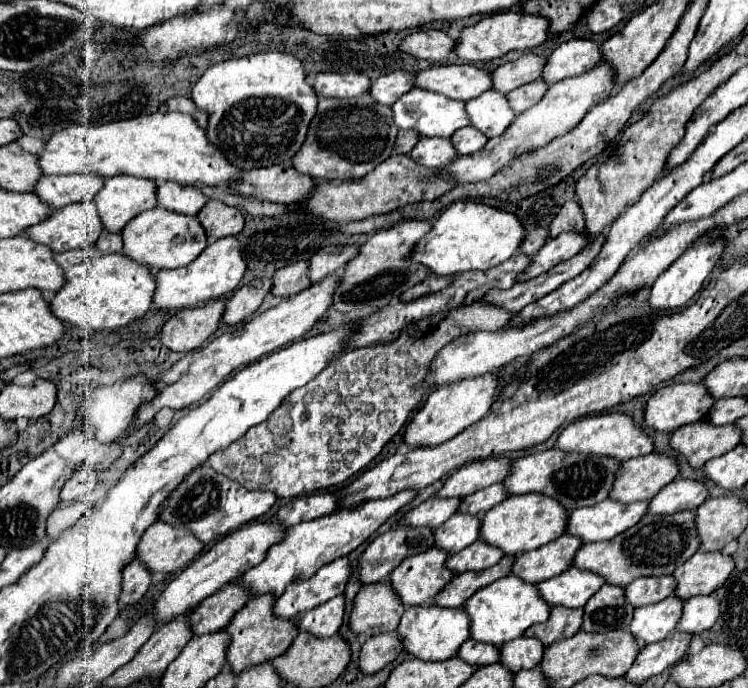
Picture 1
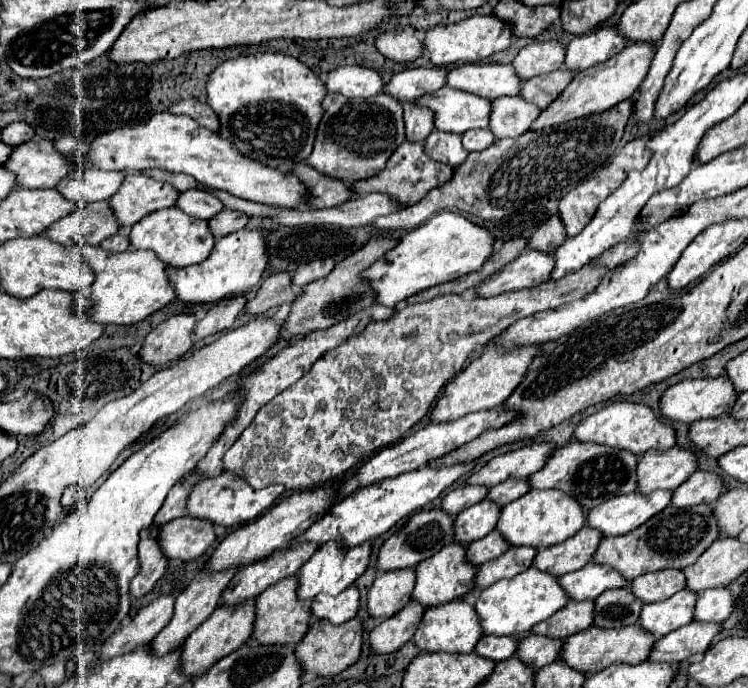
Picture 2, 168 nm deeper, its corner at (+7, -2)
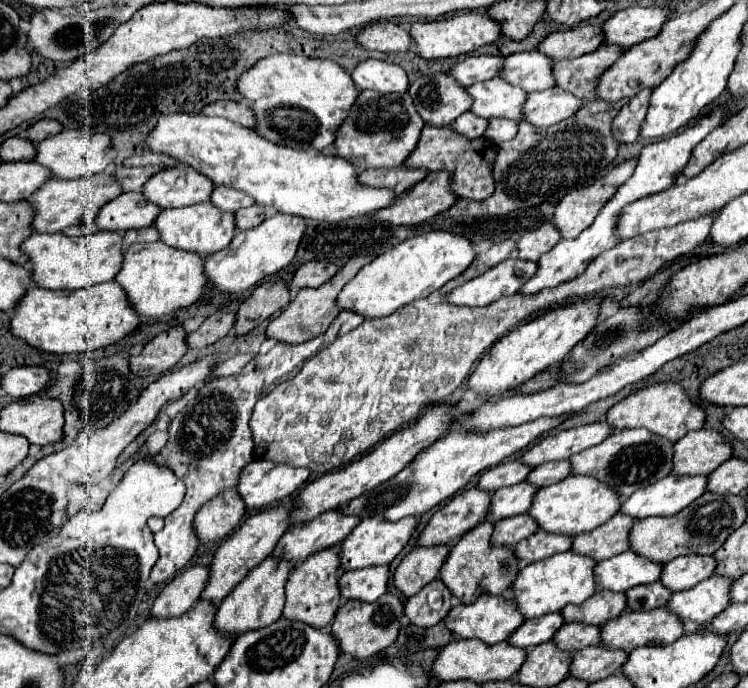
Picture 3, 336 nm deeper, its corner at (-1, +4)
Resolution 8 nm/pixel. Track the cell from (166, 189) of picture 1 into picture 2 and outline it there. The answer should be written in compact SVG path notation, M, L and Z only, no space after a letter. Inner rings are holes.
M195 188L195 190L187 190L179 196L177 208L187 212L189 216L209 220L209 216L217 216L217 212L221 212L225 206L211 190Z

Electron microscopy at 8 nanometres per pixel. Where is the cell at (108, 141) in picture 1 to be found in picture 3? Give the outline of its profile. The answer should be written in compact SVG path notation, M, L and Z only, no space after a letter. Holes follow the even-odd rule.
M185 112L163 114L147 134L145 146L151 152L167 154L177 162L195 168L215 184L249 194L261 206L273 206L279 212L301 218L335 224L339 220L377 212L397 198L391 190L361 186L357 182L357 170L339 156L277 146L255 134L251 128L237 126L225 118Z

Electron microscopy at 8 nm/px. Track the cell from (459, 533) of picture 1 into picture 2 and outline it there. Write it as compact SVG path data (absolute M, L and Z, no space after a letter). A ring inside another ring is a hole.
M481 500L479 504L473 504L465 508L455 518L455 540L463 544L471 544L473 540L479 540L495 530L495 524L499 520L501 506L493 504L491 500Z

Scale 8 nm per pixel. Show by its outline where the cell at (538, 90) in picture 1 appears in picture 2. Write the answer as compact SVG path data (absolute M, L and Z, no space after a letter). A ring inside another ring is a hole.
M559 68L555 72L549 72L545 76L535 76L523 82L521 86L521 96L533 104L537 104L539 108L547 108L569 84L569 80L573 80L573 72L569 72L567 68Z

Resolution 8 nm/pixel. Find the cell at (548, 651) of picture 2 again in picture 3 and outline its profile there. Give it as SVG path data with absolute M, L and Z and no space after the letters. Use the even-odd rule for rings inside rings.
M563 624L555 634L553 634L553 644L559 646L561 650L581 650L591 644L599 644L599 626L589 626L589 624Z

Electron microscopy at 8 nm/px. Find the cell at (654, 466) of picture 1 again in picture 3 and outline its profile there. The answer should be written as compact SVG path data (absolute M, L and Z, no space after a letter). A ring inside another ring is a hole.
M695 430L673 444L675 476L707 476L731 458L731 444L717 430Z

